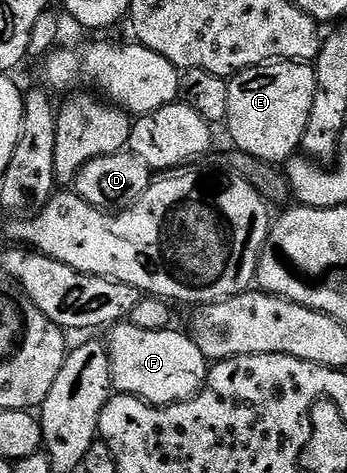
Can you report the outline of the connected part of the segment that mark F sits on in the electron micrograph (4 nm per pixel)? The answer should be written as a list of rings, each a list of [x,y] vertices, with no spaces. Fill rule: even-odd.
[[[119,323],[109,330],[110,338],[105,338],[104,344],[110,356],[110,383],[115,394],[126,393],[129,397],[138,397],[147,405],[175,405],[202,392],[208,372],[207,359],[200,347],[196,347],[193,337],[185,332],[177,333],[176,329],[144,331],[144,327]]]

